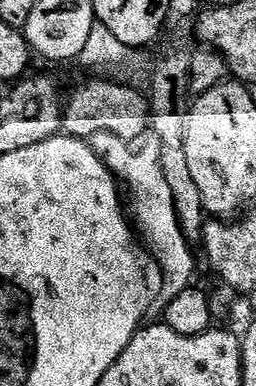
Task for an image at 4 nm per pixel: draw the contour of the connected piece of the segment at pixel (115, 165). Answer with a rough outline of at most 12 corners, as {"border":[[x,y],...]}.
{"border":[[113,132],[89,145],[126,189],[163,273],[163,312],[192,285],[192,243],[154,145]]}

